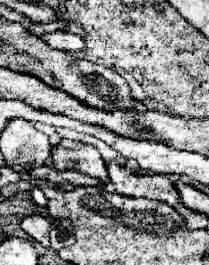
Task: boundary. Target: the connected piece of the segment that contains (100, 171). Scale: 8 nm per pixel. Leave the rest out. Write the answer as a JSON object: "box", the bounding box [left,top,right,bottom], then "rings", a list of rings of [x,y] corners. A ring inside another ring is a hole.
{"box":[52,140,108,184],"rings":[[[62,140],[62,144],[52,154],[52,162],[54,162],[54,168],[60,172],[76,170],[86,176],[98,178],[102,184],[108,184],[106,162],[102,160],[100,152],[94,146]]]}

